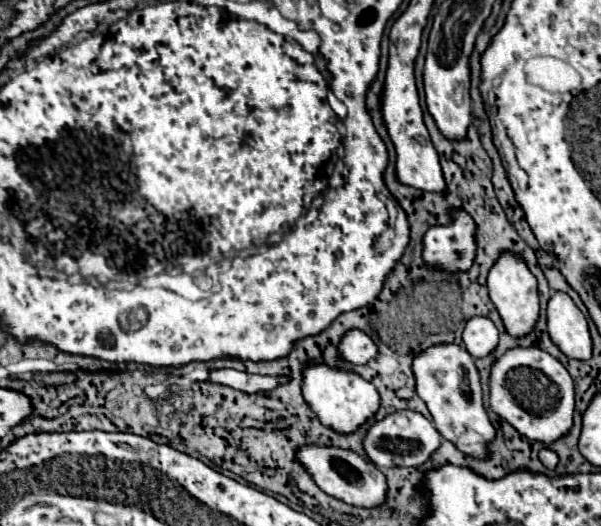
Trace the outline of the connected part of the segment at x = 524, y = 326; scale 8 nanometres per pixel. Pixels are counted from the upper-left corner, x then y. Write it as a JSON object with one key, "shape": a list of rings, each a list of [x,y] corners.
{"shape":[[[509,252],[503,254],[493,264],[487,284],[489,284],[489,296],[505,324],[505,330],[515,338],[531,334],[539,320],[539,296],[537,296],[537,280],[529,272],[527,264],[523,264],[523,260],[519,260],[519,256],[511,256]]]}

